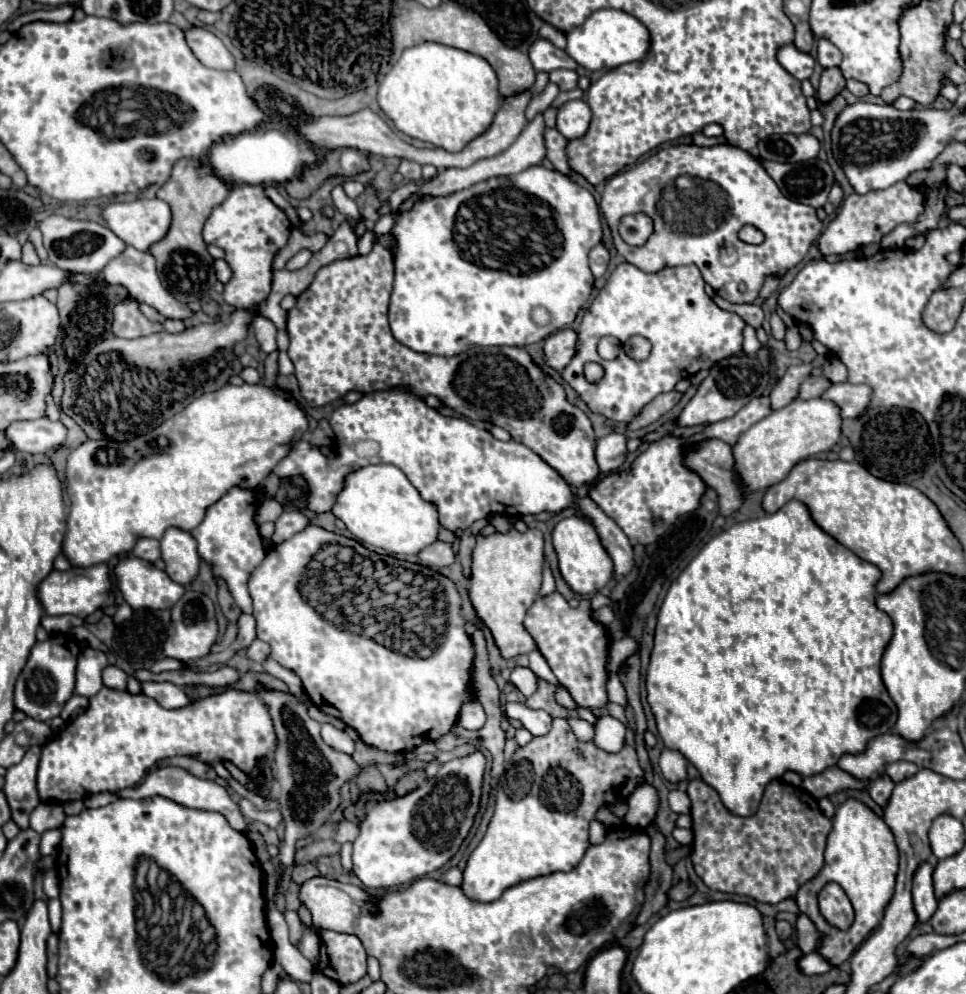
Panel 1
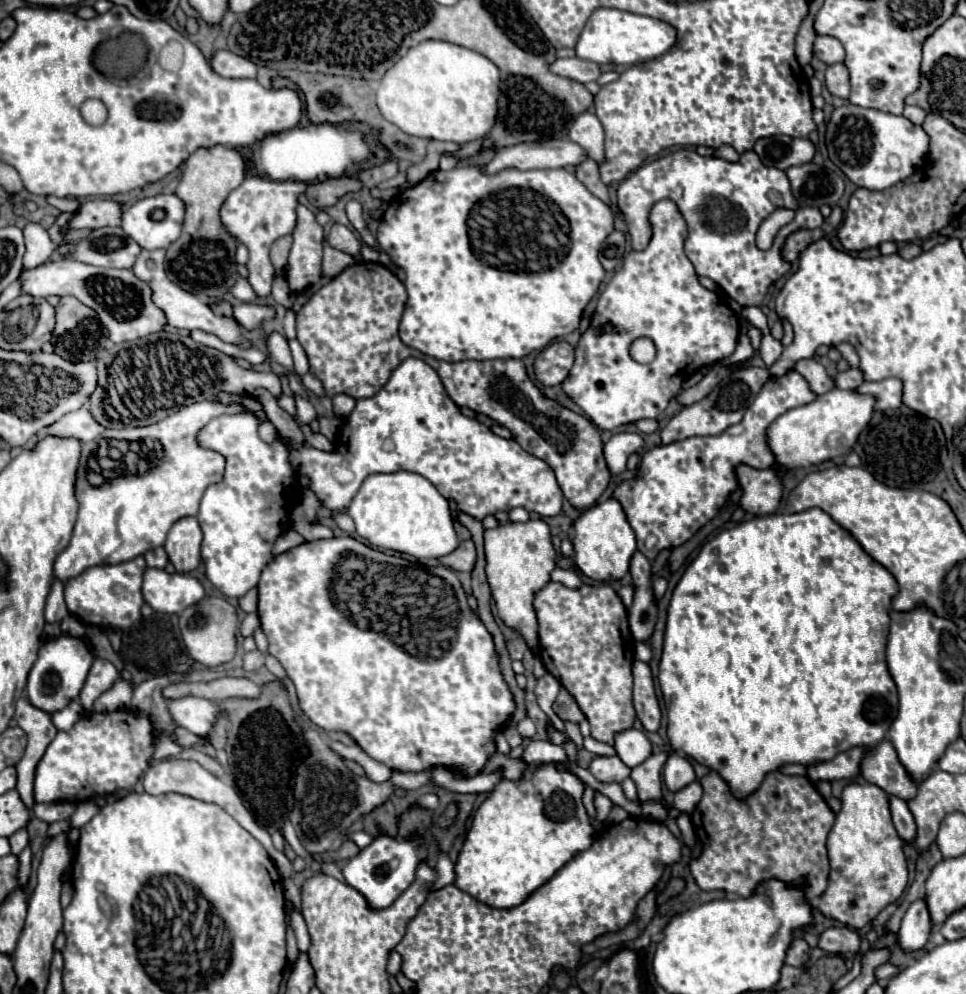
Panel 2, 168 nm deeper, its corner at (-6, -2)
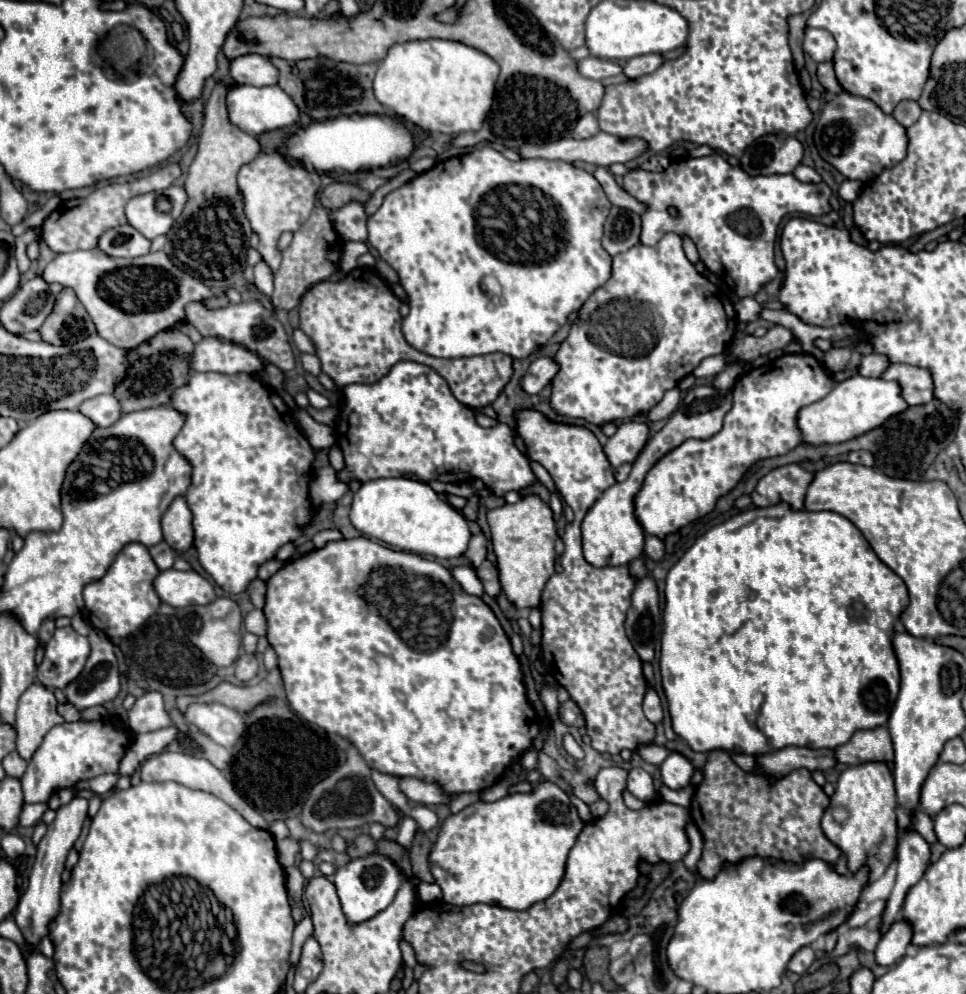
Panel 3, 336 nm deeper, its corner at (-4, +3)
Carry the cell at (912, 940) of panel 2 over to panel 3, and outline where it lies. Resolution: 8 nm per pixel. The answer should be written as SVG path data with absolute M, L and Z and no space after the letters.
M896 920L896 924L892 924L892 928L880 938L876 946L876 952L874 952L876 964L880 966L896 964L906 954L910 940L912 940L910 924L906 924L904 920Z

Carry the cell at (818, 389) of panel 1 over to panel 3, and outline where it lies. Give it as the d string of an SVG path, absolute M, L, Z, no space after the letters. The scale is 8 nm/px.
M868 354L860 362L860 374L862 376L882 376L882 372L890 366L888 356L884 354Z

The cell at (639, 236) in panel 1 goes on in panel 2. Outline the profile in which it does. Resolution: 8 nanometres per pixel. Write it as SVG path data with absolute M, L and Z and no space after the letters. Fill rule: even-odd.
M658 201L650 211L652 239L640 253L630 253L624 259L622 269L608 281L606 289L598 297L590 329L580 337L576 347L576 361L570 375L564 379L562 389L574 399L576 405L592 419L600 429L618 429L640 419L656 419L668 405L668 401L680 391L682 381L688 373L696 373L702 367L712 365L734 353L738 343L738 319L732 309L712 291L698 283L696 271L684 253L686 223L672 201ZM636 337L650 337L656 343L658 355L650 365L632 361L628 347Z

